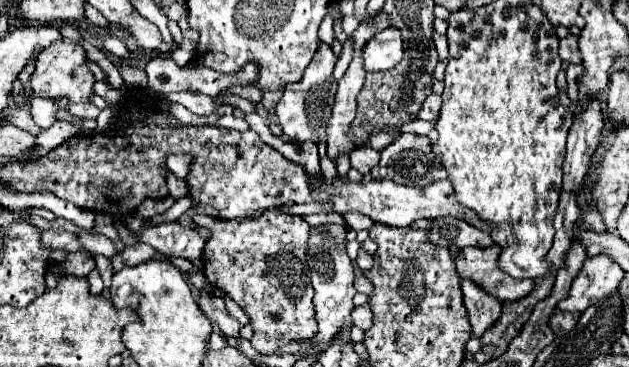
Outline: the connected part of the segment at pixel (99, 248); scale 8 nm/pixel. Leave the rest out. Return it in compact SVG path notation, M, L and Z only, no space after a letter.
M82 231L82 233L78 233L78 241L80 241L82 249L88 249L90 255L104 255L104 257L114 257L116 255L112 241L104 235Z

